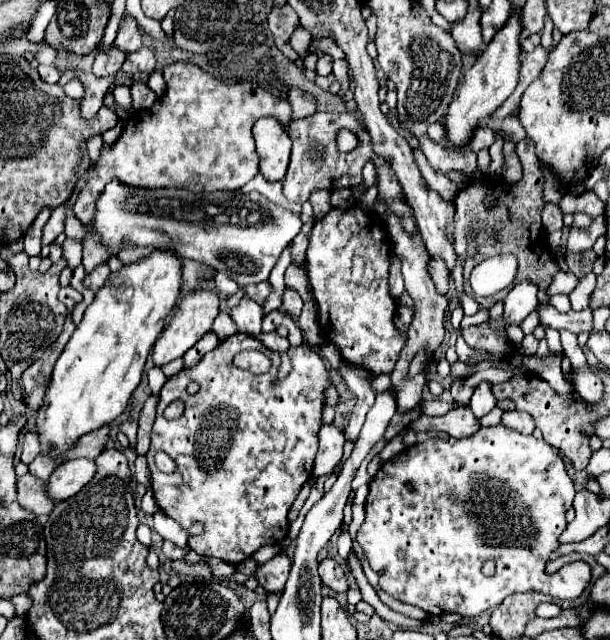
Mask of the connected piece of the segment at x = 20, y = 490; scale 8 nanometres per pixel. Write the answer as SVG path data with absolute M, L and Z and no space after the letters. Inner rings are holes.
M31 475L17 479L17 501L35 515L49 515L53 509L53 501L49 501L49 495L45 493L45 483Z

